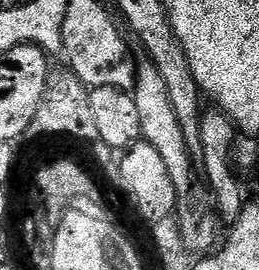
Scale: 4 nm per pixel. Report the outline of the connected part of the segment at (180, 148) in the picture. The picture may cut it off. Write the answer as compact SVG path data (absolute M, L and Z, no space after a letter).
M147 61L136 64L136 83L131 89L134 106L138 109L138 121L142 125L140 134L143 142L154 145L162 157L162 162L170 172L170 181L174 181L177 196L184 197L192 191L192 163L194 156L188 151L186 137L182 137L182 127L178 125L178 117L174 114L164 78L158 74L158 69Z

